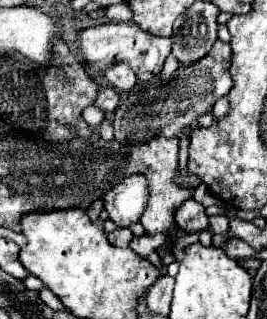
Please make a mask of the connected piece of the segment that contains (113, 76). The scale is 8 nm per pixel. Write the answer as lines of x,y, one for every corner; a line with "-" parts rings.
115,62
115,64
107,66
107,70
103,70
103,74
117,90
123,90
123,92
129,92
137,84
135,72
125,62

